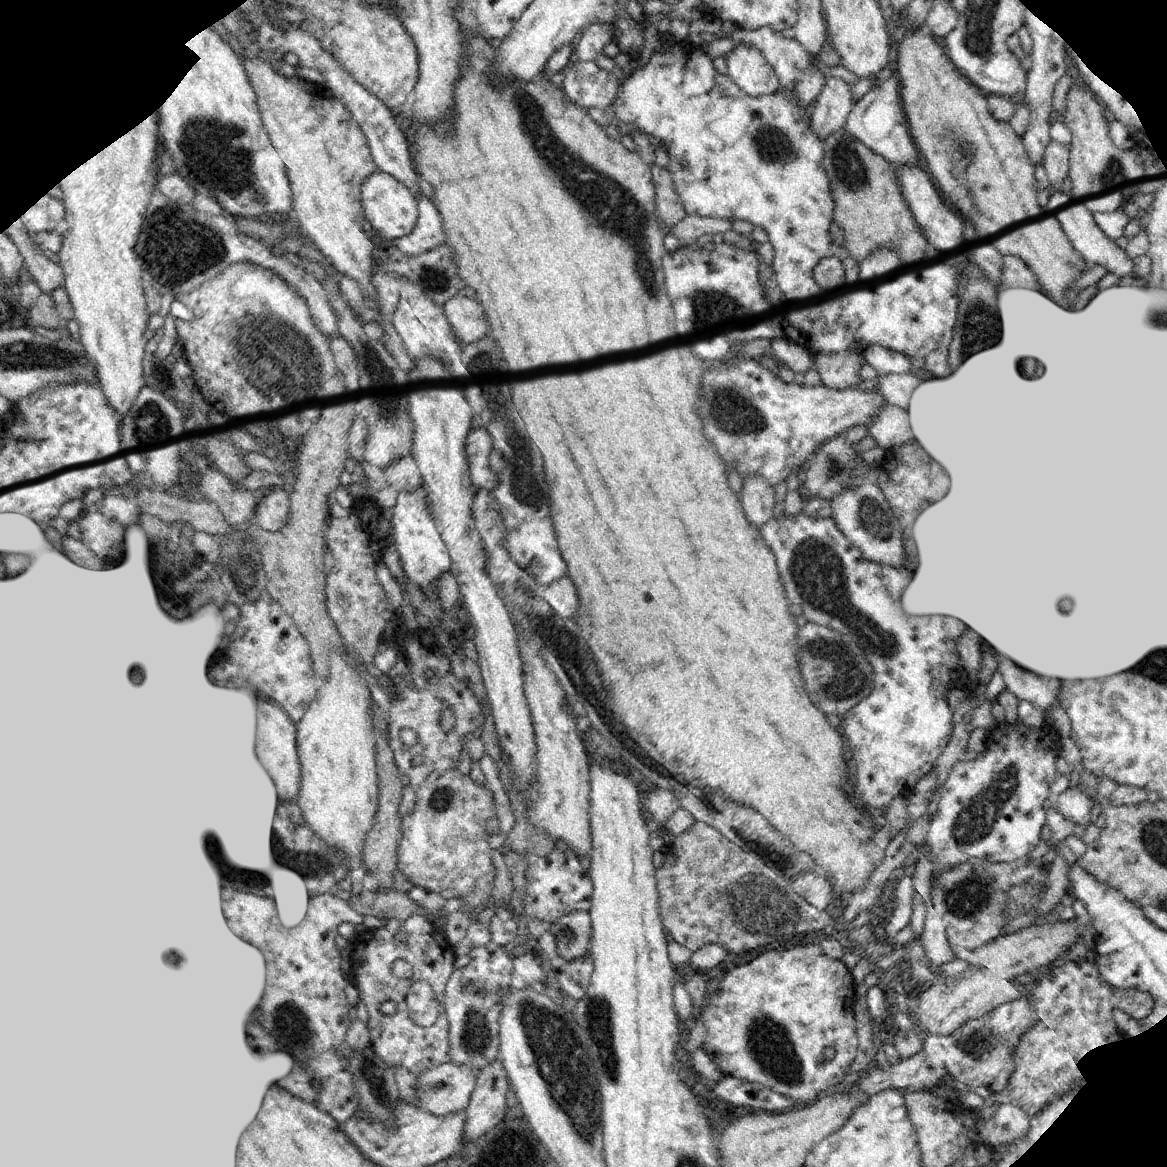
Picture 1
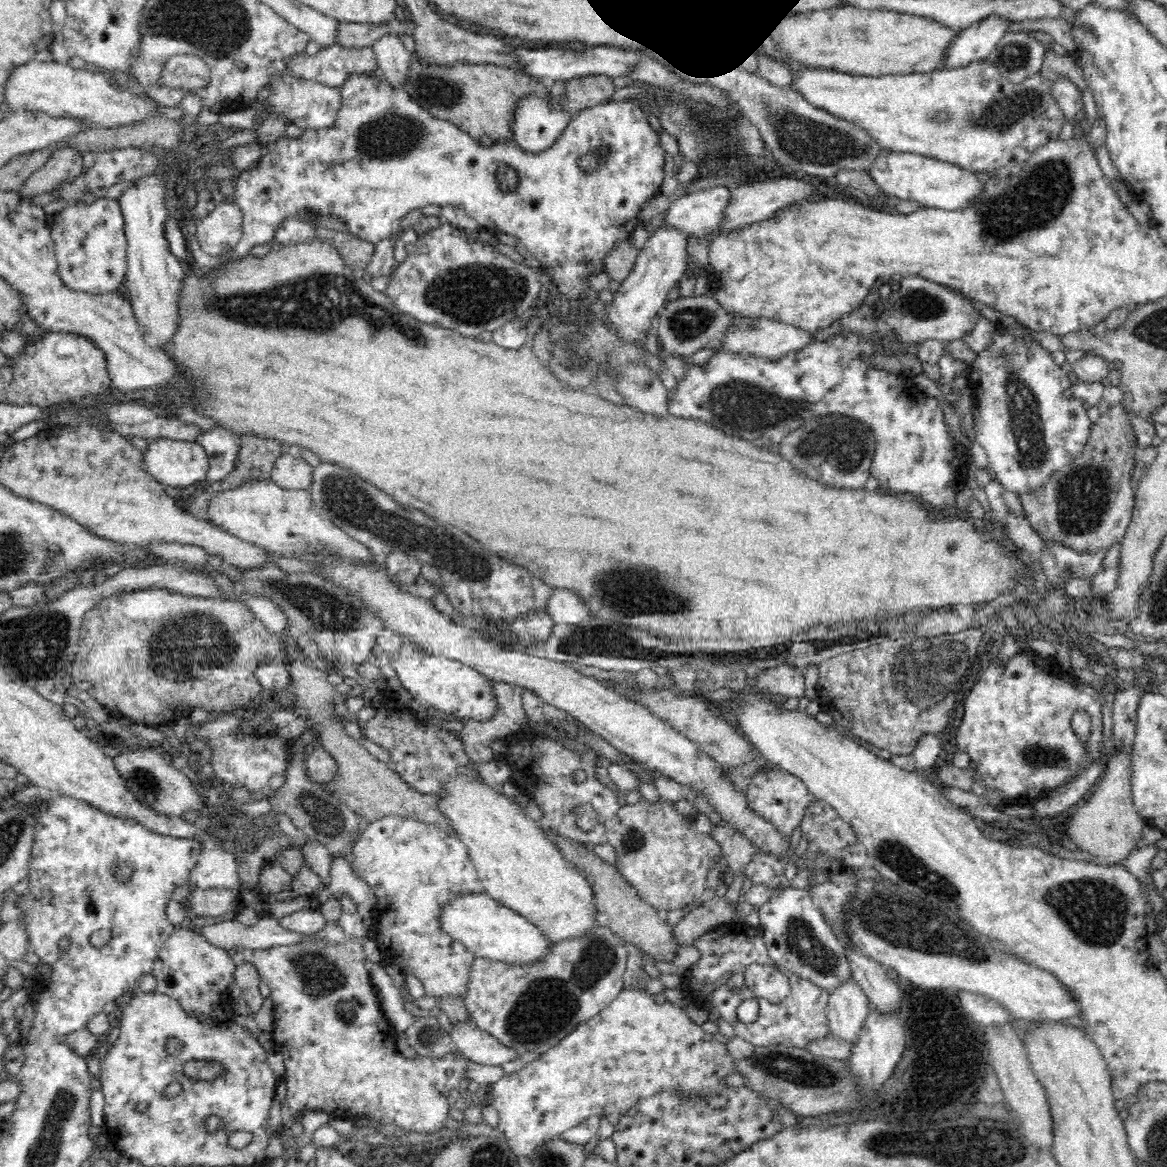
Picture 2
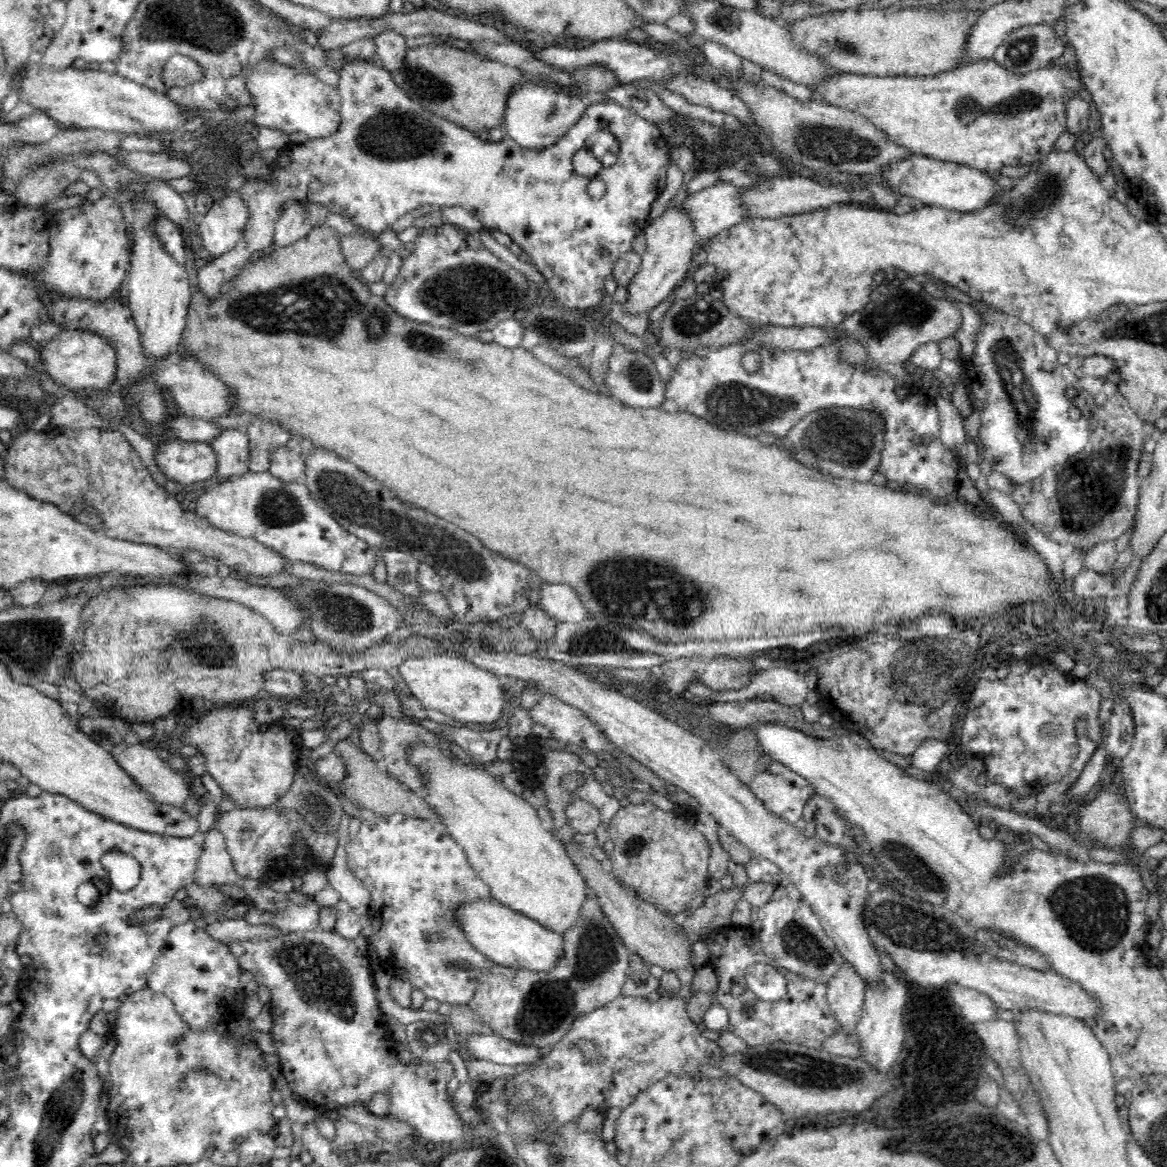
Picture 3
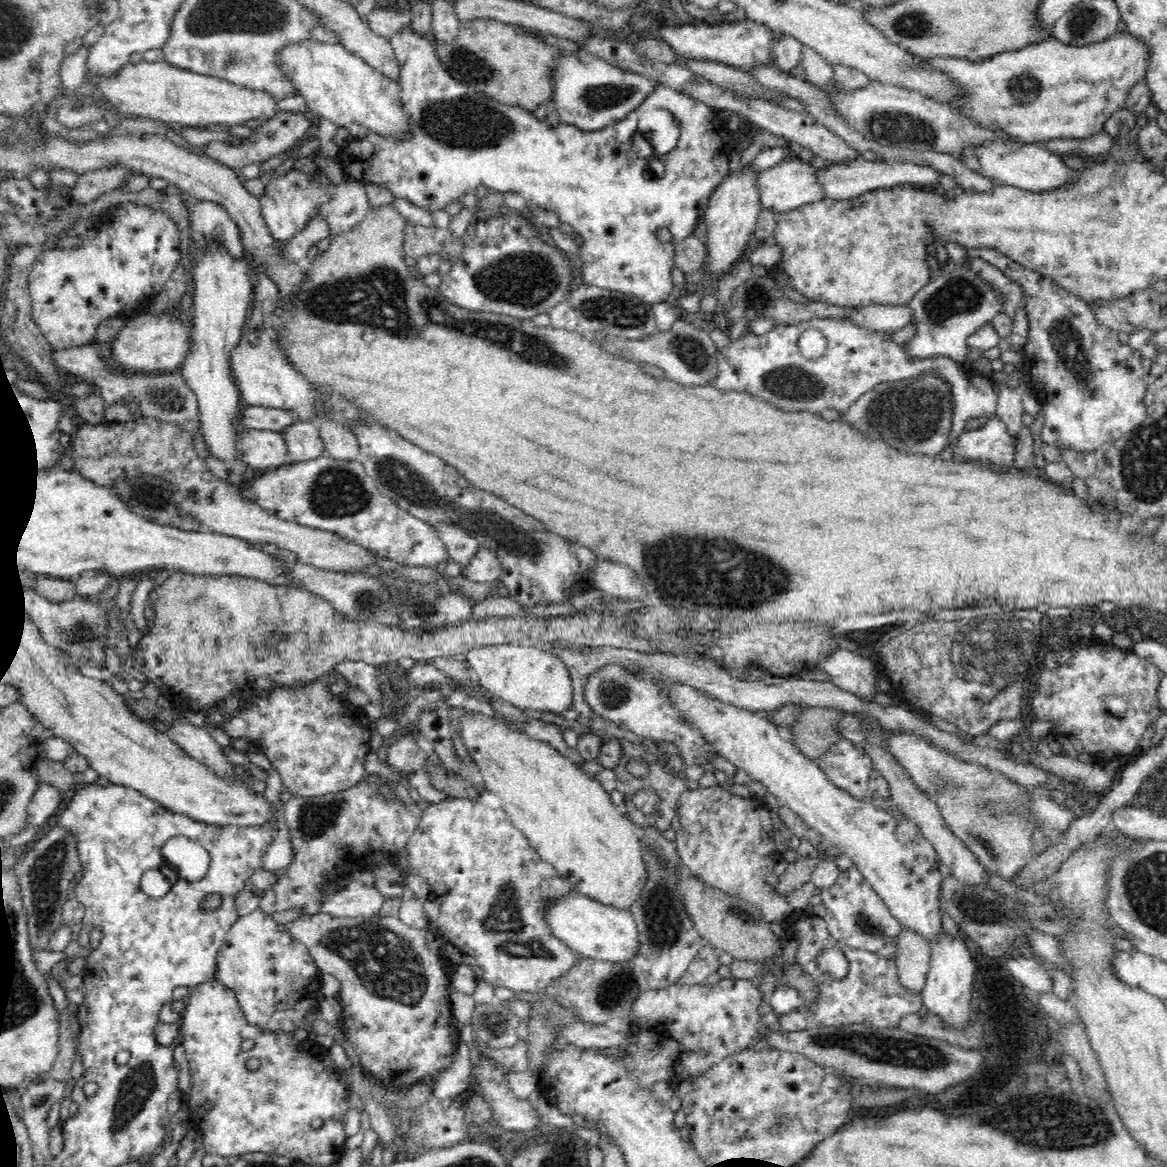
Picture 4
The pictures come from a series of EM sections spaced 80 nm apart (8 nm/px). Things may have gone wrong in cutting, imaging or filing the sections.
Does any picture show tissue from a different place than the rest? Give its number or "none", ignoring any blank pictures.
none

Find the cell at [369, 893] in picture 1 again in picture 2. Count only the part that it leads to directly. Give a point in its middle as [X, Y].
[717, 911]

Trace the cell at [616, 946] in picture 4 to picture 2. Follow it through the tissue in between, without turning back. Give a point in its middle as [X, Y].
[491, 932]

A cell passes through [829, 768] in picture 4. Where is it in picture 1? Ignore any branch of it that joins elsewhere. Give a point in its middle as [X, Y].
[557, 885]

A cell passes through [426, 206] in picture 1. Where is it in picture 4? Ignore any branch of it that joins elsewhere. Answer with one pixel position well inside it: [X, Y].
[304, 441]

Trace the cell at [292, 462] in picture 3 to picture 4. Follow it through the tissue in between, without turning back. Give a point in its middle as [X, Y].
[340, 443]

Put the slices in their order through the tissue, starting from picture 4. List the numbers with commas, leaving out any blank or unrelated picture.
4, 3, 2, 1

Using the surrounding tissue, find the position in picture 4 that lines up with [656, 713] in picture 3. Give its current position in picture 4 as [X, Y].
[720, 696]

